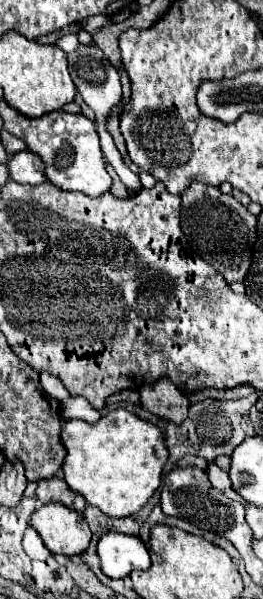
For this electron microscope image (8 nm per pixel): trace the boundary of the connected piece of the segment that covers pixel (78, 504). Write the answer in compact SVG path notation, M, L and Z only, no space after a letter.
M61 477L41 479L35 497L39 503L63 503L79 513L85 509L85 499L79 493L73 493L69 485L65 485L65 479Z

